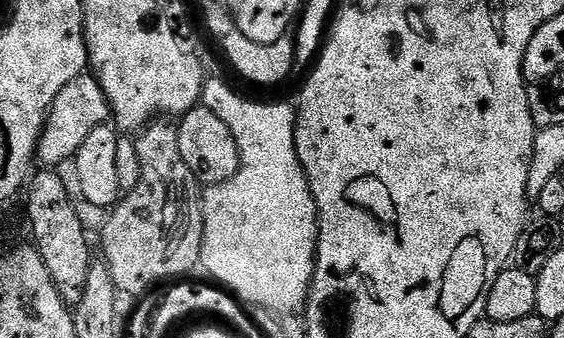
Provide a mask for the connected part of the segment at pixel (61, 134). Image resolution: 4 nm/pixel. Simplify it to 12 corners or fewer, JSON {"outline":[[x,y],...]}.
{"outline":[[97,76],[72,79],[56,97],[40,161],[77,158],[111,120]]}

